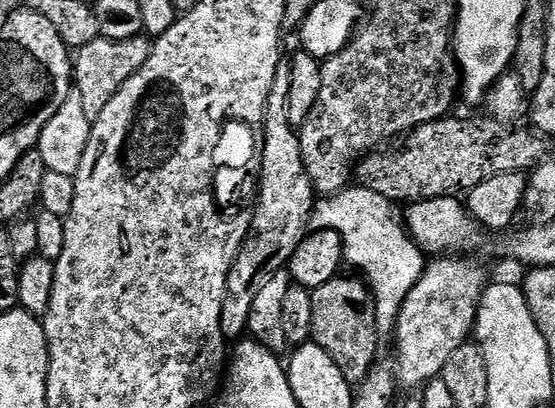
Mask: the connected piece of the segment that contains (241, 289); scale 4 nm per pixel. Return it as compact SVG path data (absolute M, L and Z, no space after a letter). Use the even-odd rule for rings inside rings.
M281 60L274 75L274 87L264 108L264 170L258 173L258 196L254 201L252 226L228 276L228 293L222 307L222 335L240 339L248 332L250 307L262 286L287 266L298 243L309 232L314 208L311 177L303 165L300 135L290 123L291 60Z

